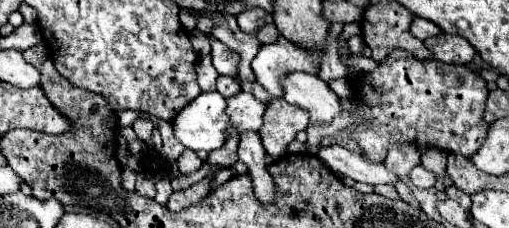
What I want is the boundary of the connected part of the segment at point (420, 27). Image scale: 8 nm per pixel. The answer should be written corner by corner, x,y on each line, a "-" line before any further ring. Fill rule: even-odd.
414,17
412,25
410,25
410,33
412,33
416,39
424,41
424,39
428,39
428,37
438,35
438,33
440,33
440,29
438,29
438,25
434,25
434,23
432,23
432,21
428,21
428,19

